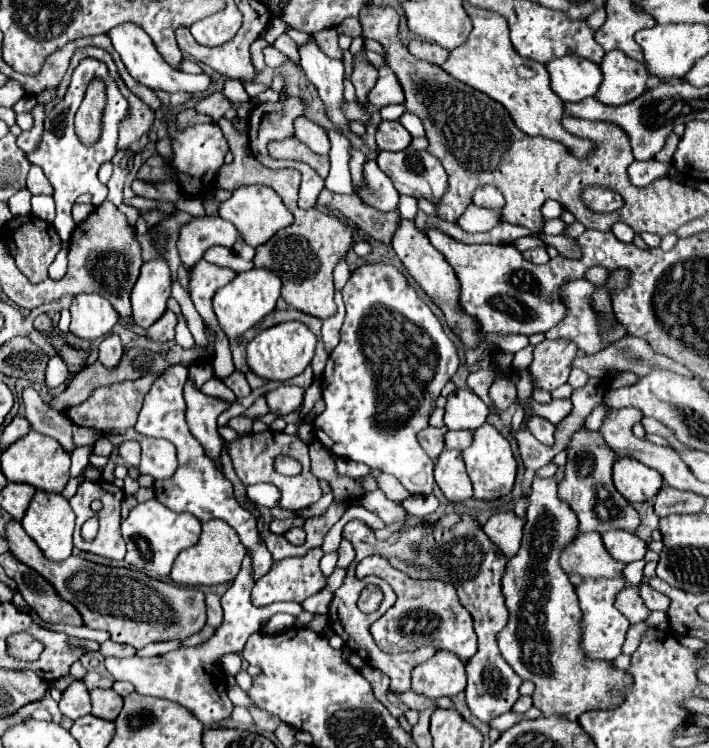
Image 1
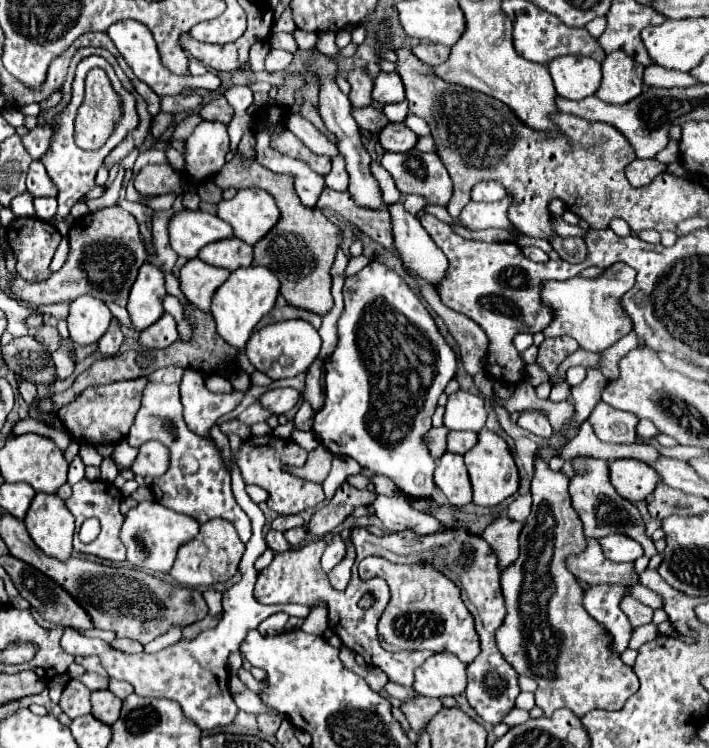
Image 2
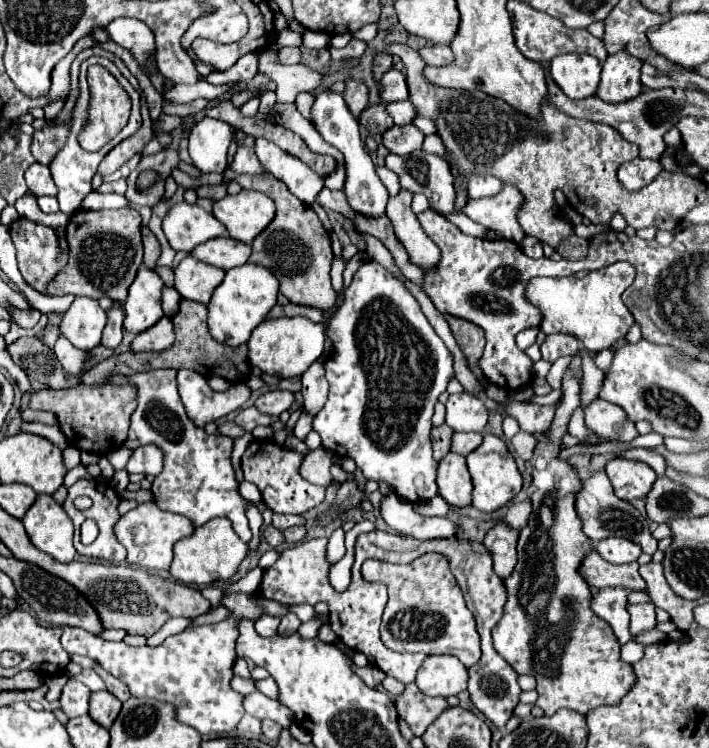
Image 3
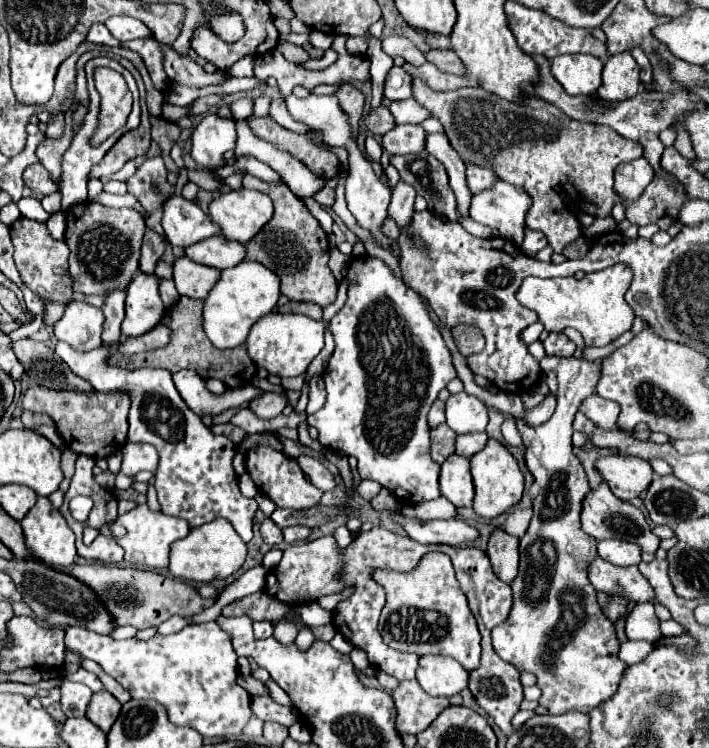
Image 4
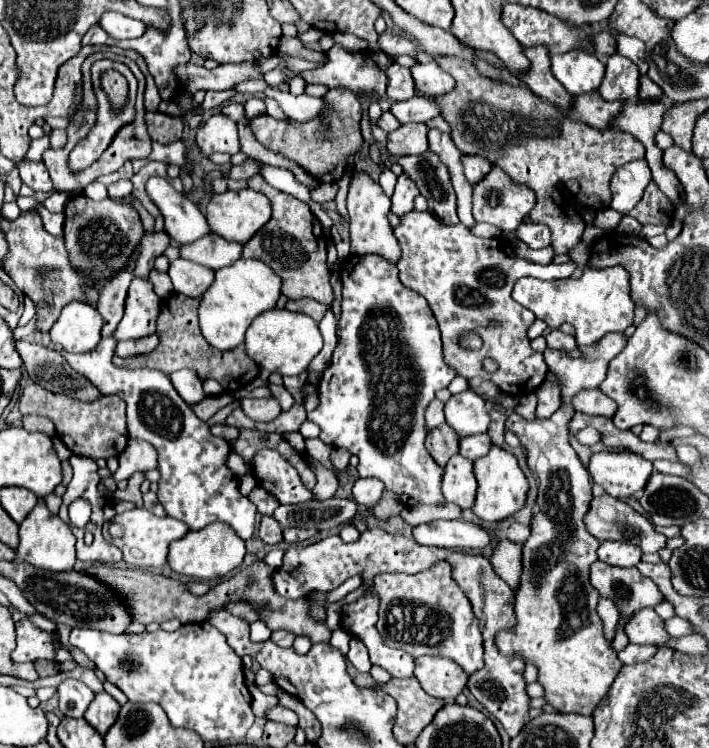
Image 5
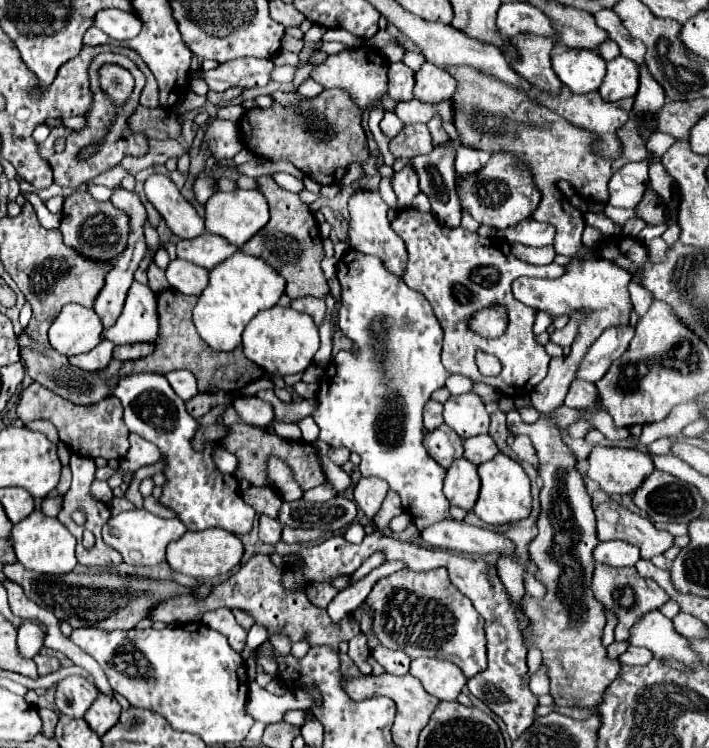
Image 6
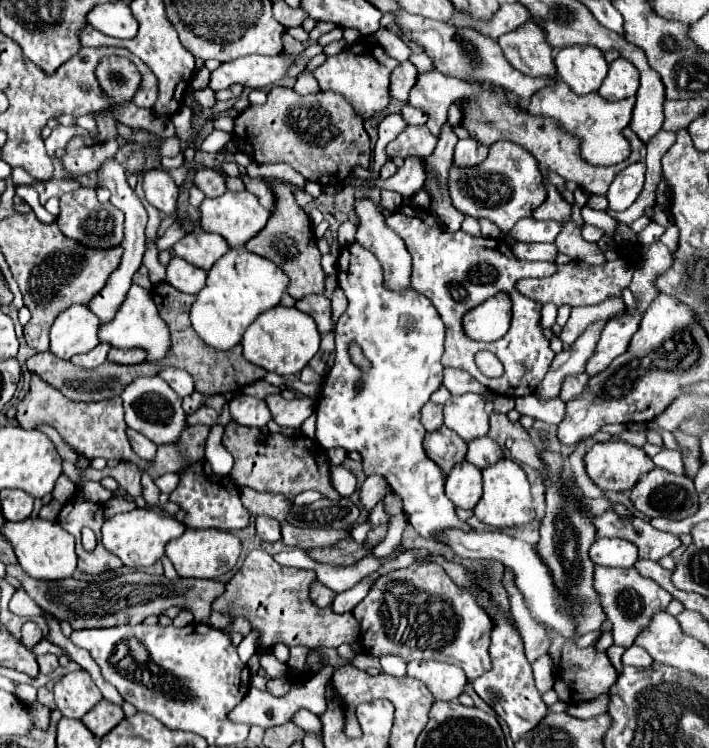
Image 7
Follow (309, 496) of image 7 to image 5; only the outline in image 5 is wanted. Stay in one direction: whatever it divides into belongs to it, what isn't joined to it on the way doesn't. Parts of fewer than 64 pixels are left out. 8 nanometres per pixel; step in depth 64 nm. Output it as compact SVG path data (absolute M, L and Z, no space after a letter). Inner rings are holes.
M308 458L310 460L310 466L314 468L314 474L318 476L318 484L312 488L312 496L314 500L326 500L326 498L332 498L336 494L336 488L338 488L338 480L336 476L326 470L322 464L318 464L316 460Z

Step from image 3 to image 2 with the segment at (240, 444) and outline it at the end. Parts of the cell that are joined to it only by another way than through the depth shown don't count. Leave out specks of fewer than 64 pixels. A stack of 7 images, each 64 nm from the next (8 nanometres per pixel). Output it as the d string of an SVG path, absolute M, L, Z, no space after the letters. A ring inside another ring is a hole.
M232 434L230 438L230 450L232 450L232 490L236 496L236 502L240 504L240 508L248 514L250 522L252 522L252 538L246 544L246 552L242 556L240 562L240 572L242 572L242 580L238 584L234 584L232 588L228 588L222 594L222 607L224 618L220 620L220 624L216 628L210 630L202 630L196 638L180 638L176 644L154 652L154 654L126 654L120 652L116 648L112 648L108 642L98 640L98 638L86 638L82 636L78 630L74 628L66 628L64 636L62 636L62 648L68 654L74 656L98 656L104 670L108 672L108 676L116 678L116 680L124 680L130 682L134 686L134 692L138 696L150 696L150 698L168 698L168 700L176 700L182 706L184 716L188 716L188 720L192 720L200 730L210 732L214 728L220 726L230 726L238 714L238 706L234 702L232 692L228 690L228 656L232 652L238 650L240 642L244 640L247 632L257 629L260 622L264 618L268 618L274 612L286 612L290 616L300 616L306 618L310 614L308 606L302 604L282 604L282 606L264 606L258 604L258 600L254 600L254 582L256 582L256 568L254 562L256 558L266 550L266 540L262 536L262 526L264 526L264 514L258 508L258 504L254 504L246 490L244 490L244 480L242 474L238 472L236 466L236 454L240 450L240 436Z

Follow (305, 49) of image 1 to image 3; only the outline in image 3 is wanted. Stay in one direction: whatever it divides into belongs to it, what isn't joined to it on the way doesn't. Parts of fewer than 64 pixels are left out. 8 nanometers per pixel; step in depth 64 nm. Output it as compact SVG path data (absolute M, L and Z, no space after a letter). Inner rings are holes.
M322 92L322 94L318 94L314 104L312 104L312 124L316 126L320 136L328 144L336 146L344 154L344 158L346 158L346 184L344 184L344 192L346 192L350 208L354 212L358 212L362 216L370 216L370 218L384 216L386 204L388 204L388 198L390 198L388 190L380 182L380 178L376 174L372 158L370 158L368 150L364 148L364 144L360 140L358 122L354 120L350 110L346 108L342 96L336 94L336 92Z

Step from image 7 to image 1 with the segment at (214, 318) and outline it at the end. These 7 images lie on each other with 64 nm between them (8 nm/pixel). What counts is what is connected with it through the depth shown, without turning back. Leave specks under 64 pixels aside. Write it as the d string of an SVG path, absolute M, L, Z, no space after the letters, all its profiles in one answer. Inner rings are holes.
M252 268L248 272L238 272L236 278L222 286L216 296L214 296L214 314L218 318L218 324L220 328L224 330L224 334L228 336L228 342L230 342L230 350L232 350L232 356L234 356L234 366L236 370L240 372L249 371L248 364L246 364L246 344L242 340L242 334L246 330L250 330L254 324L258 324L268 312L274 310L276 306L276 300L280 296L280 280L276 274L272 274L270 270L266 268Z

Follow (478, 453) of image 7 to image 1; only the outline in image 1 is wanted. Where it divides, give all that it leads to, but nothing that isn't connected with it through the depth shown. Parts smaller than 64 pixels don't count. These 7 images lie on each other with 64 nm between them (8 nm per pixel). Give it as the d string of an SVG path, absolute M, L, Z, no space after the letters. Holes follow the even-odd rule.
M448 430L444 436L444 446L446 450L466 450L472 444L474 434L470 430Z

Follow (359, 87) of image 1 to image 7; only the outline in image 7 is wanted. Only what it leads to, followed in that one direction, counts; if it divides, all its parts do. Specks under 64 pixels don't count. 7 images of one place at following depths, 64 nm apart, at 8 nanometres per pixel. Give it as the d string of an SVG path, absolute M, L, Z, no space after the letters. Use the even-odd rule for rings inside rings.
M276 86L268 92L268 102L264 106L248 106L244 112L236 116L234 140L236 140L236 148L244 154L250 154L252 160L256 160L258 164L282 162L292 166L296 172L300 172L306 180L334 188L342 186L342 182L350 176L354 166L370 168L372 162L370 138L364 130L362 118L358 118L350 108L350 104L346 104L346 100L334 92L316 92L302 96L292 88Z

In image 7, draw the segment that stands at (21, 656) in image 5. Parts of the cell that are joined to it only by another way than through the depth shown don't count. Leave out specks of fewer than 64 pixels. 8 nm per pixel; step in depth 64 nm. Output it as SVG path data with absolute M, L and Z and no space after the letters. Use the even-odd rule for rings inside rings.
M28 620L28 622L22 626L22 642L24 642L24 646L30 648L30 646L34 646L40 638L42 638L42 630L38 628L36 622Z

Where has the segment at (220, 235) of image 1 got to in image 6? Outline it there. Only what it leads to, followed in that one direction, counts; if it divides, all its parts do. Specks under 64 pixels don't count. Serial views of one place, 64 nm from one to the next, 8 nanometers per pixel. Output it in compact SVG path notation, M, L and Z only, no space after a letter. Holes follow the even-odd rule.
M152 174L146 180L146 198L162 214L168 228L180 238L196 238L204 232L204 220L188 204L176 184L164 174Z

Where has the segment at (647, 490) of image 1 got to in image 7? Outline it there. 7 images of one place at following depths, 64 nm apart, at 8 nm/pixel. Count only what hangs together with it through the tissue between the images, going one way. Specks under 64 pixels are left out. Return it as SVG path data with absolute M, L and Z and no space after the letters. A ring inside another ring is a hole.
M622 440L594 442L584 456L590 480L606 490L630 490L640 476L654 468L654 462L642 448Z

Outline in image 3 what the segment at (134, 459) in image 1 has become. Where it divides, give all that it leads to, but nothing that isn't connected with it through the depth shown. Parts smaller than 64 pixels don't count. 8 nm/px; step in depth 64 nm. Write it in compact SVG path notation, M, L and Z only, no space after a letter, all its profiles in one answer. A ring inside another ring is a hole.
M120 446L118 450L114 450L114 452L110 452L110 454L108 454L108 462L114 466L114 470L116 470L116 472L118 472L118 470L122 470L122 468L126 466L128 458L130 458L130 450L128 450L126 446Z

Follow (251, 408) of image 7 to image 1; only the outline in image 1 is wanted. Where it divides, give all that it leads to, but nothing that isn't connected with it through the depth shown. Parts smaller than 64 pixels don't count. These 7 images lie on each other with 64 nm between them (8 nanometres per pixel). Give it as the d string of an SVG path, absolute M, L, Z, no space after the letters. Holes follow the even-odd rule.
M280 386L266 394L266 402L270 406L270 412L284 416L302 406L302 394L304 390L298 386Z

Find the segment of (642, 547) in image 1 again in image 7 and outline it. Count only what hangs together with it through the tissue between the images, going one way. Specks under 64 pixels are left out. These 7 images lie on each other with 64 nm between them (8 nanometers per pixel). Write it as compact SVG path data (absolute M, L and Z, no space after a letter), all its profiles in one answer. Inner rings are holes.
M598 538L590 548L590 560L598 566L630 568L638 560L638 548L622 538Z

